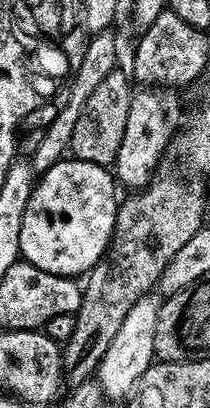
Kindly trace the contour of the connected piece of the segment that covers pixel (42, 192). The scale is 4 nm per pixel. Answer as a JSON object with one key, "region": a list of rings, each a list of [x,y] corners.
{"region":[[[68,156],[39,175],[32,187],[32,198],[26,204],[26,212],[22,216],[20,252],[23,261],[51,274],[87,275],[108,249],[116,227],[114,201],[112,202],[114,178],[109,172],[109,167],[90,166],[86,160]]]}

